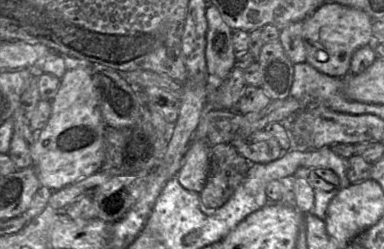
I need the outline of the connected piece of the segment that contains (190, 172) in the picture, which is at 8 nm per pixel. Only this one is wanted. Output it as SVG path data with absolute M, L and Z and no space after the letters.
M193 141L189 145L175 176L184 189L199 194L204 188L209 168L209 149L204 141Z

